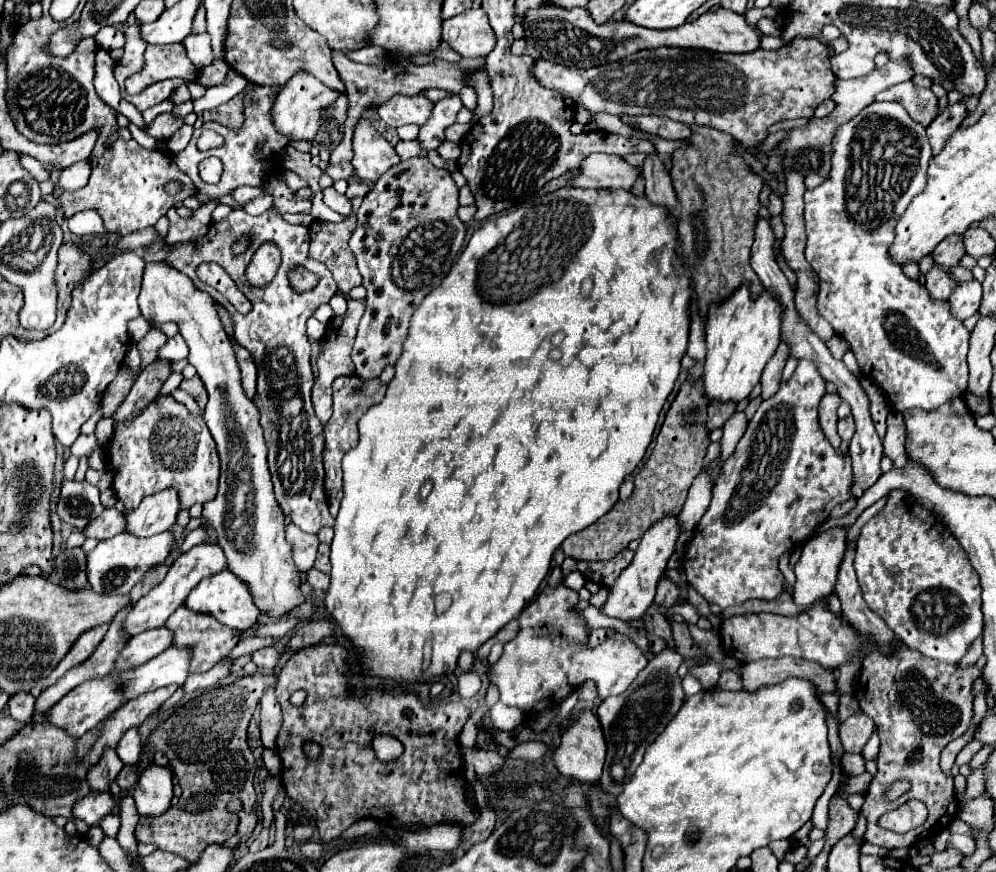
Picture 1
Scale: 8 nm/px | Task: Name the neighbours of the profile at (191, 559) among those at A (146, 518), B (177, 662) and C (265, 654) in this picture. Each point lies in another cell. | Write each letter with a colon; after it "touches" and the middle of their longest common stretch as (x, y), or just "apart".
A: apart
B: apart
C: apart

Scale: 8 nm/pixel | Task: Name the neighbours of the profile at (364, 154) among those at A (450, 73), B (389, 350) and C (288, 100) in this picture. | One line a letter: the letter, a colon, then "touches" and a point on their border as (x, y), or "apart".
A: touches (352, 143)
B: touches (384, 172)
C: apart

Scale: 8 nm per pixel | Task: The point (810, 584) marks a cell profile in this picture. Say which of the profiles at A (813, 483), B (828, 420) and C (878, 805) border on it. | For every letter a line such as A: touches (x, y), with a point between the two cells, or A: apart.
A: touches (809, 537)
B: apart
C: touches (838, 568)

